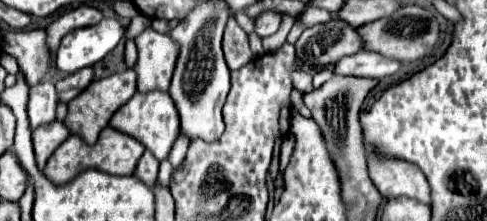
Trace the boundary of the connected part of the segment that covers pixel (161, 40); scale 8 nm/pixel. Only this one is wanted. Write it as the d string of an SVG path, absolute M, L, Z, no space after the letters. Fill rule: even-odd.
M146 27L136 37L138 47L138 63L134 67L138 75L138 93L148 91L168 91L172 71L176 65L178 45L170 39L170 35L162 35L152 27Z

